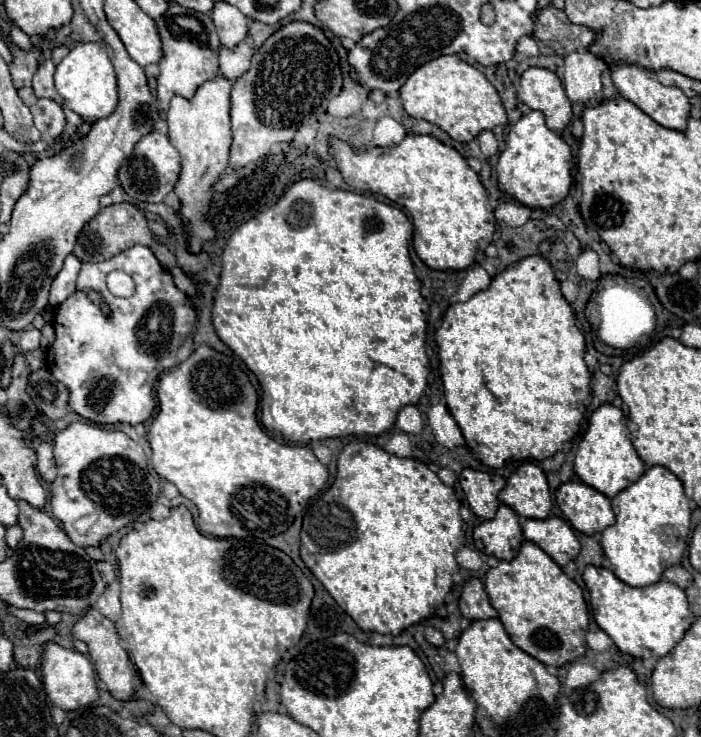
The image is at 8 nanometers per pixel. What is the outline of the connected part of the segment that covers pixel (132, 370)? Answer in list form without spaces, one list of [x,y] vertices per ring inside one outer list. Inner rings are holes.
[[[132,246],[120,254],[116,254],[110,260],[90,264],[84,262],[82,270],[78,274],[76,282],[76,294],[66,298],[54,312],[54,332],[56,340],[48,350],[48,366],[52,376],[60,380],[68,390],[68,406],[72,412],[80,414],[84,420],[94,424],[142,424],[150,420],[156,402],[152,398],[152,386],[160,372],[174,368],[176,352],[180,344],[186,340],[186,336],[192,332],[196,322],[196,312],[192,308],[192,302],[182,290],[178,290],[172,282],[172,276],[160,266],[156,256],[146,246]],[[112,270],[122,270],[132,276],[136,284],[136,292],[130,298],[118,298],[106,288],[106,276]],[[88,290],[100,292],[102,300],[110,306],[110,314],[104,314],[100,306],[96,306],[88,298]]]

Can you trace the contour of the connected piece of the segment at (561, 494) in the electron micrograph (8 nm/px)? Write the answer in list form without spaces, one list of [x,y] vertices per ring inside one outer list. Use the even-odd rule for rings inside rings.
[[[566,482],[556,490],[556,504],[582,534],[598,534],[614,524],[610,500],[582,482]]]

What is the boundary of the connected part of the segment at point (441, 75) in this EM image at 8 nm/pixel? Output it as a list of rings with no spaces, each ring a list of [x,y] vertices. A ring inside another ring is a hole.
[[[440,56],[420,66],[400,88],[400,100],[404,110],[412,118],[422,118],[440,126],[450,138],[458,142],[470,142],[484,130],[494,130],[502,122],[506,124],[506,112],[502,120],[502,102],[496,88],[474,66],[460,60],[460,56]]]

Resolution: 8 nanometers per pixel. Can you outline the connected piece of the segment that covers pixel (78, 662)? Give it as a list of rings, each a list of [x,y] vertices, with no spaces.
[[[50,642],[46,646],[44,656],[42,656],[42,682],[44,682],[44,690],[46,690],[52,706],[58,706],[62,710],[78,710],[94,700],[98,700],[96,674],[94,674],[90,658],[76,650],[62,648],[54,642]]]

